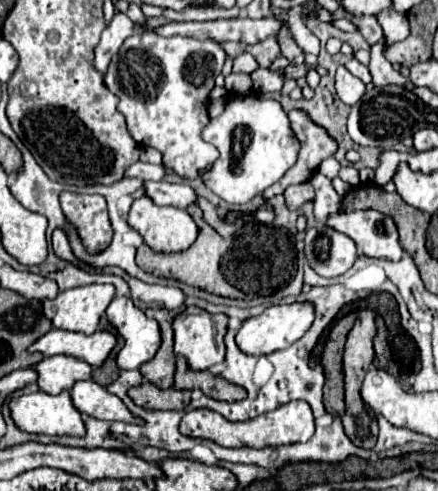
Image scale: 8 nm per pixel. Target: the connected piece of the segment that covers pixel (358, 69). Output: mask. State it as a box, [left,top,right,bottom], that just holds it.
[344,57,372,83]

